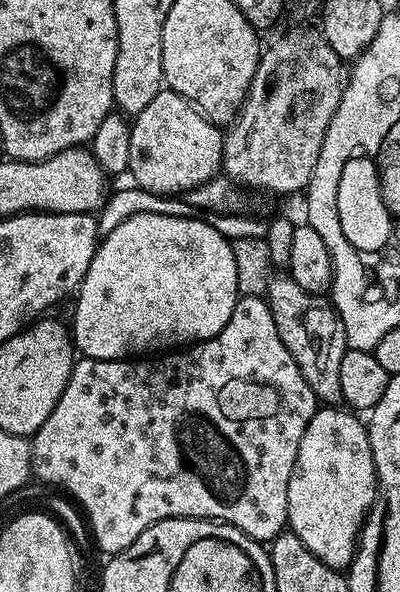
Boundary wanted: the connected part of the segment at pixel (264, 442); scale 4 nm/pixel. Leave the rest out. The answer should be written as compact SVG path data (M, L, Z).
M244 295L237 300L226 327L222 327L222 331L218 331L218 335L208 341L198 341L191 347L184 347L155 359L99 361L93 357L84 357L77 360L72 366L66 391L62 391L54 411L50 411L46 423L42 423L42 427L38 427L38 431L30 438L32 472L37 482L64 481L64 485L72 485L72 489L76 489L76 494L80 496L79 502L88 505L88 513L92 513L92 518L87 522L92 529L92 537L96 540L97 547L108 553L107 555L126 551L126 547L130 547L130 543L134 543L134 539L138 539L142 531L171 517L198 517L227 523L255 541L270 543L279 533L285 532L288 523L288 488L290 475L294 471L294 459L298 459L298 443L302 443L306 423L310 423L317 408L317 399L310 391L306 379L302 379L298 363L294 363L290 351L286 351L286 343L282 343L278 327L274 327L274 315L267 300L263 296Z

